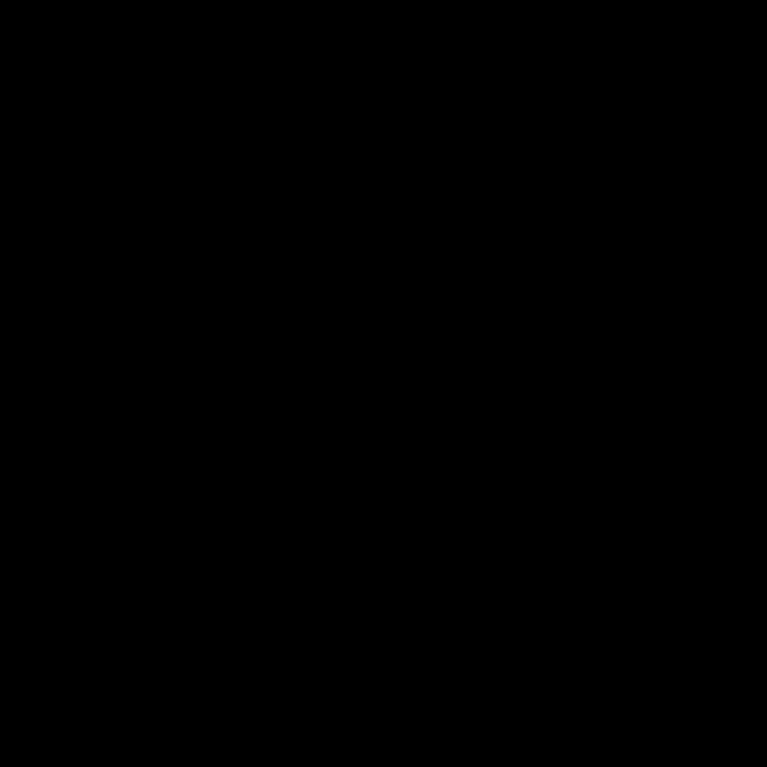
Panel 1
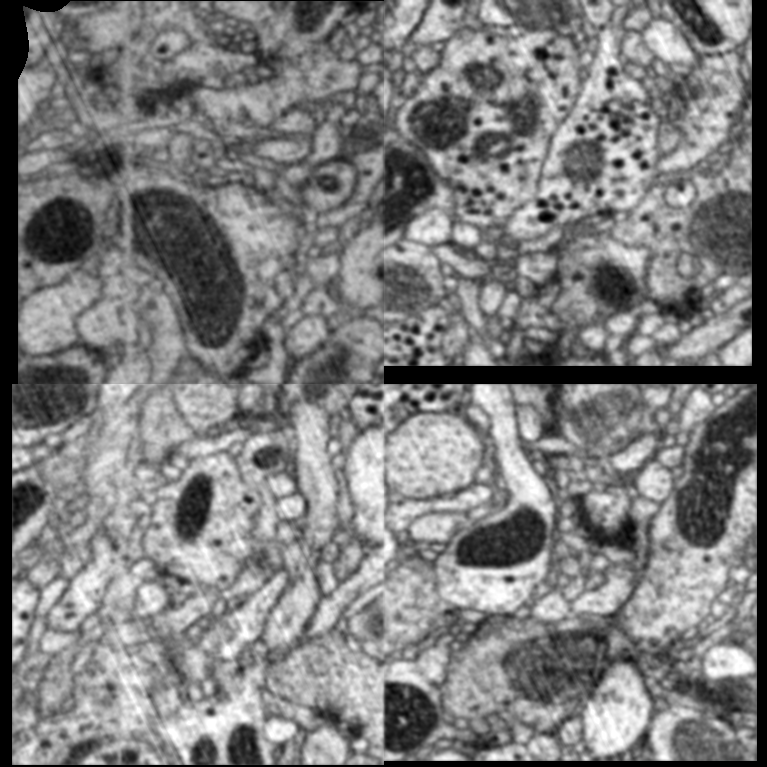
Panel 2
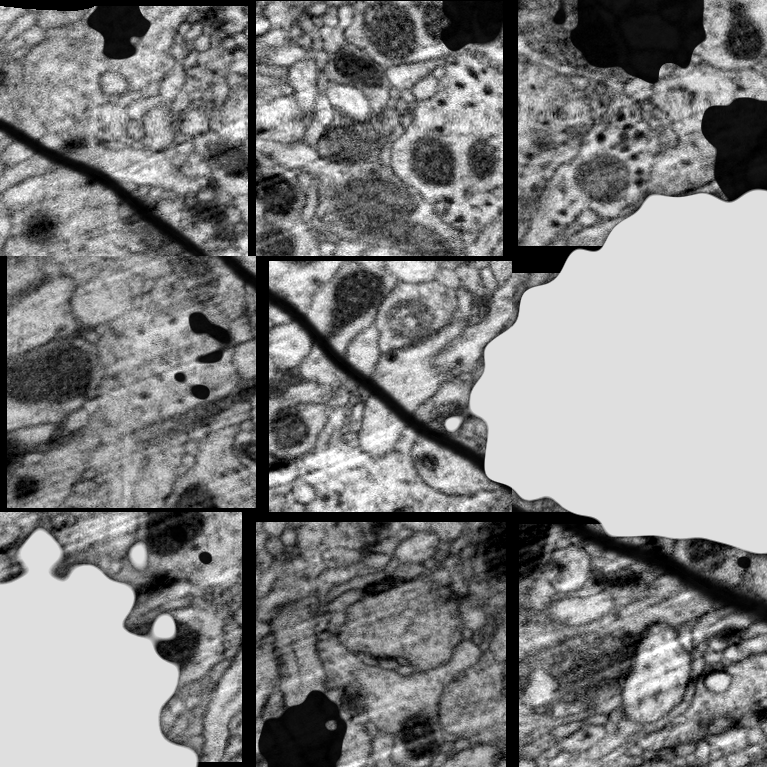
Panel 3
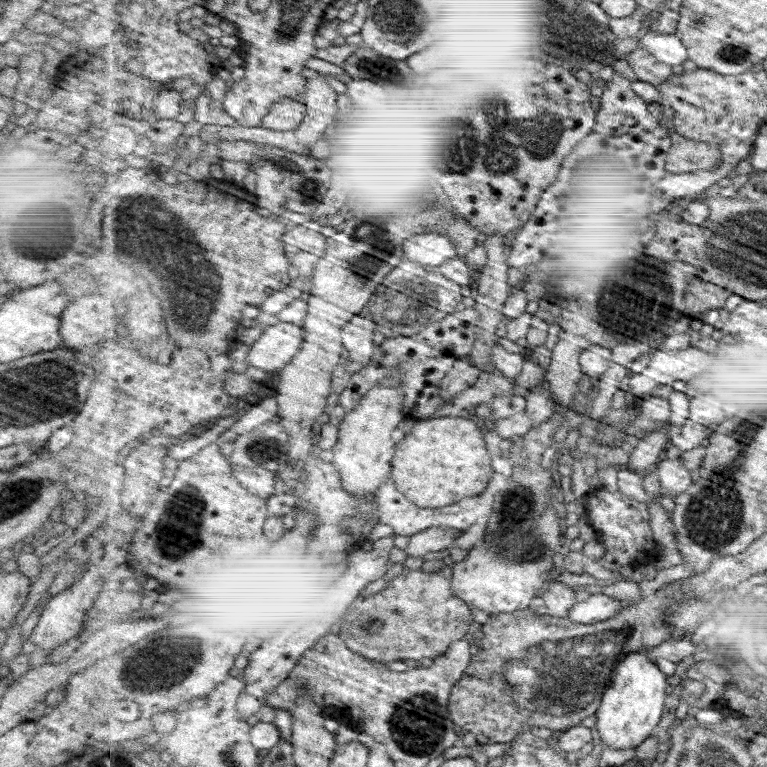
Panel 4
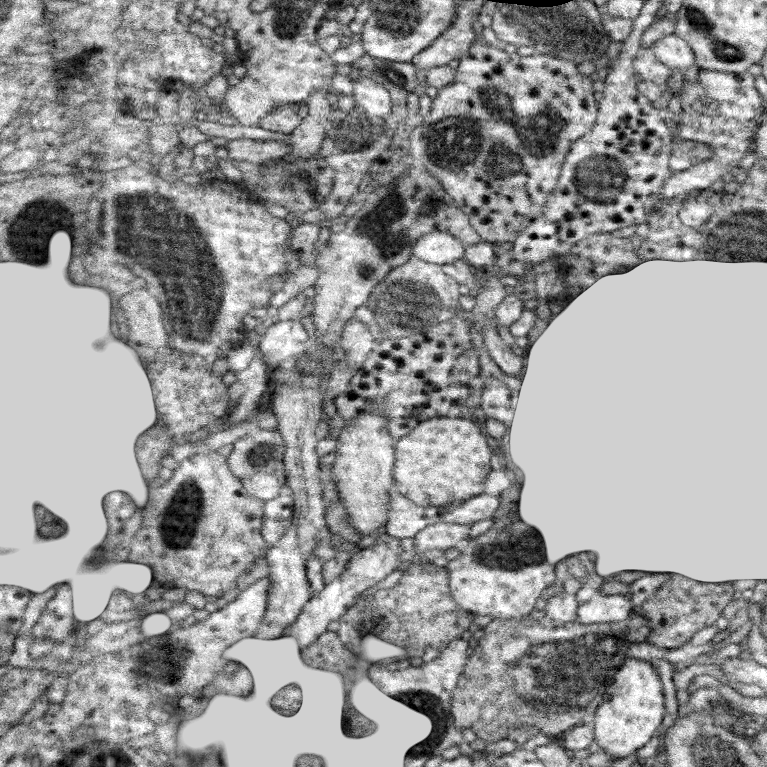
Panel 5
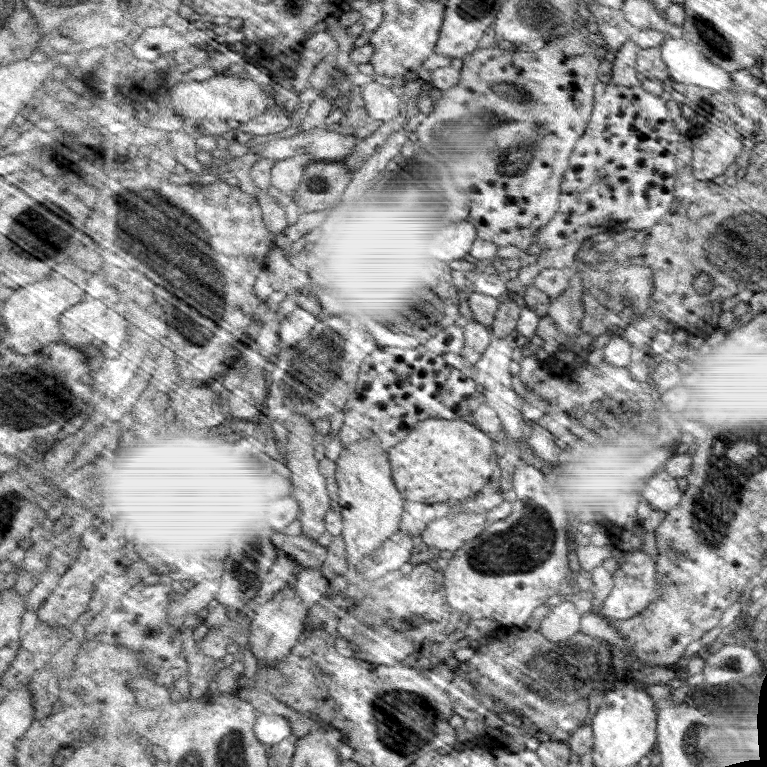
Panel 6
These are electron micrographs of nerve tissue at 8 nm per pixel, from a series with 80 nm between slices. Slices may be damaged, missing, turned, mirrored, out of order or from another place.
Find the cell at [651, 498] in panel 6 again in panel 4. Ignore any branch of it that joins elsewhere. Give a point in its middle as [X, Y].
[675, 479]

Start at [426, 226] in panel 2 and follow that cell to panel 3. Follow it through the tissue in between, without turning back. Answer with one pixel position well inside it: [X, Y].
[411, 267]

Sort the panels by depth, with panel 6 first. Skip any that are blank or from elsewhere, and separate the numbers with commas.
6, 2, 5, 4, 3

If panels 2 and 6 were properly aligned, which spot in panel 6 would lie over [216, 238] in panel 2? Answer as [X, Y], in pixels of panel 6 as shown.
[199, 237]

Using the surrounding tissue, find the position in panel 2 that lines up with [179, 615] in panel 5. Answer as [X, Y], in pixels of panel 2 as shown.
[190, 613]

